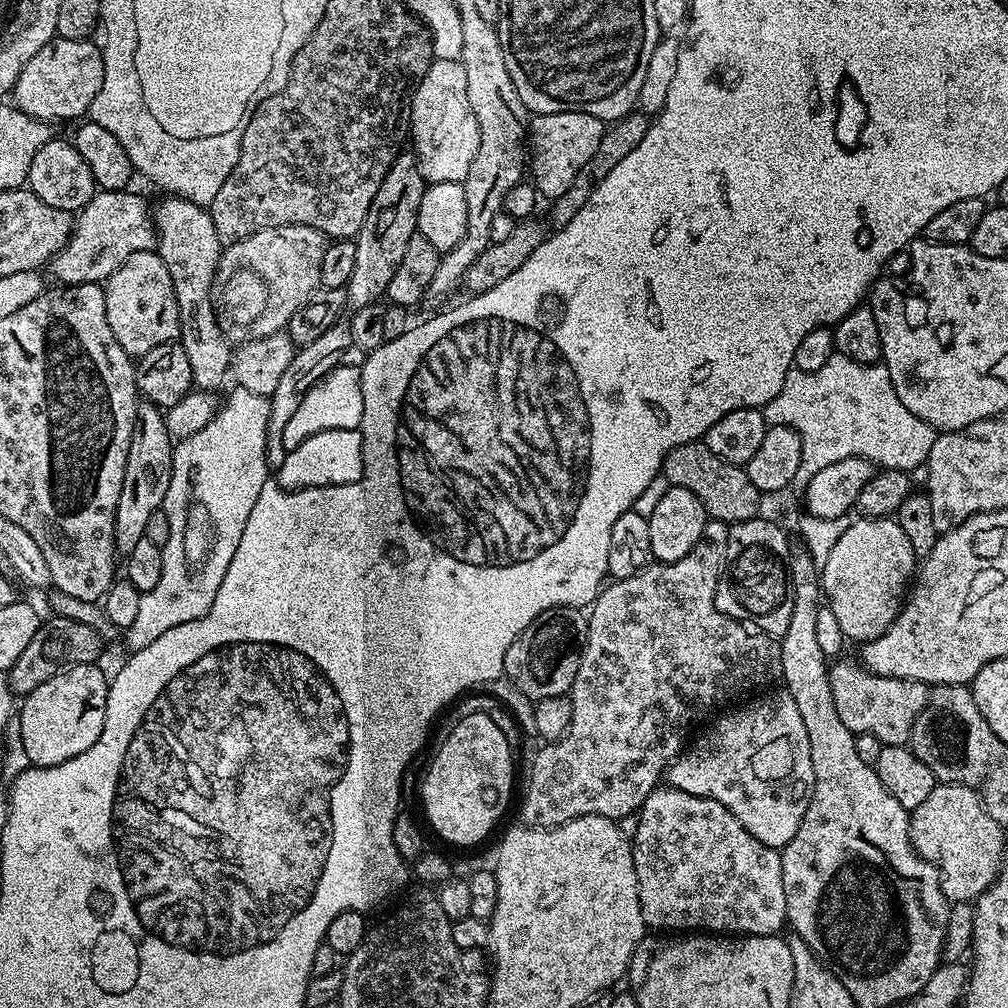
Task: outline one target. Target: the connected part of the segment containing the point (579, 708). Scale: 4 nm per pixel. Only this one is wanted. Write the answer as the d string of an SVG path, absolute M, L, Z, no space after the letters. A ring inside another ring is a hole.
M709 519L708 525L704 527L702 538L696 543L694 550L686 554L686 558L678 558L678 562L673 564L653 562L638 574L634 574L634 578L612 580L607 586L601 588L600 595L592 601L590 611L587 613L588 639L584 641L584 653L570 693L574 714L564 737L540 746L544 748L537 750L536 757L528 768L528 781L524 784L524 801L520 804L520 816L524 819L521 821L525 825L534 828L556 828L559 824L565 824L579 816L605 816L619 822L626 814L639 813L648 795L661 783L662 777L667 773L668 765L680 755L685 747L689 739L688 731L691 730L695 720L702 719L711 708L716 708L719 704L734 699L735 696L747 697L757 690L767 689L772 686L767 684L772 684L775 680L777 683L781 679L782 654L777 637L753 630L747 623L730 618L725 612L720 612L716 605L716 586L722 580L728 530L729 525L723 520Z

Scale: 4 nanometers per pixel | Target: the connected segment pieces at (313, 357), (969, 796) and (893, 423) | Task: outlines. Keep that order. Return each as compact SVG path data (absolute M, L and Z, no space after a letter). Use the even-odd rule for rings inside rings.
M340 322L326 329L318 338L314 338L314 342L303 345L296 351L290 366L286 366L286 374L282 374L278 387L274 389L274 394L268 401L270 418L266 426L266 458L269 465L279 466L283 462L286 451L282 444L282 430L289 424L290 418L296 413L307 391L328 372L340 365L355 365L361 356L362 349L353 343L350 328Z
M943 782L937 783L922 806L911 809L908 822L908 833L916 854L939 867L940 889L949 902L974 902L996 880L1005 863L1004 832L1002 825L986 814L983 800L974 790L970 790L970 786Z
M834 354L826 362L826 366L822 366L822 370L807 372L806 370L798 370L793 366L786 374L786 382L782 382L782 390L778 390L778 394L774 398L770 398L770 402L764 405L762 411L764 420L768 425L790 426L802 438L802 466L798 466L798 474L796 475L796 484L800 486L807 486L810 480L814 478L814 474L818 474L818 470L826 470L826 466L834 466L834 462L842 462L851 456L860 456L863 460L870 460L873 465L879 466L881 469L897 468L900 472L915 473L915 468L923 469L927 465L930 446L934 446L938 435L937 429L931 428L929 424L922 422L922 418L910 414L910 410L906 410L906 406L902 406L902 398L898 398L898 394L894 390L894 382L890 382L890 370L884 363L860 364L856 360L851 360L848 356L839 354Z

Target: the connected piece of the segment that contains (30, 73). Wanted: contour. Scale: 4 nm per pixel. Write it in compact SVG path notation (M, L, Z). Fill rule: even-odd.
M57 38L51 40L18 74L14 89L15 107L33 116L36 120L57 122L56 120L76 120L87 113L94 94L102 90L104 81L104 53L99 43L91 39L71 40Z

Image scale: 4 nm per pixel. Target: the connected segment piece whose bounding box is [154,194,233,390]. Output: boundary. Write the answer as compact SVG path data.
M171 194L163 197L165 200L154 208L154 223L156 225L156 248L162 262L166 262L166 271L174 282L174 294L178 302L180 315L180 334L178 343L186 350L186 358L190 361L192 383L200 390L216 390L229 375L233 349L230 342L222 334L216 321L216 311L212 305L212 283L218 270L222 245L218 238L218 230L214 230L211 211L207 207L183 200L181 196Z

